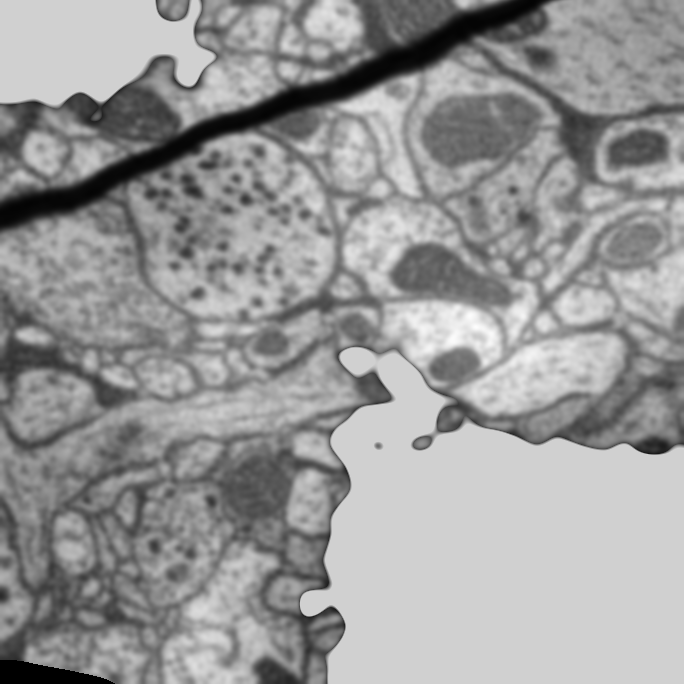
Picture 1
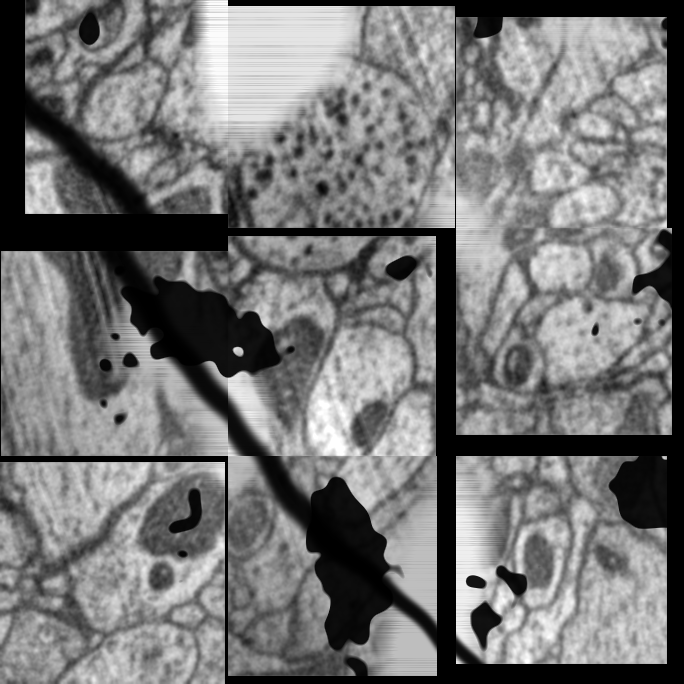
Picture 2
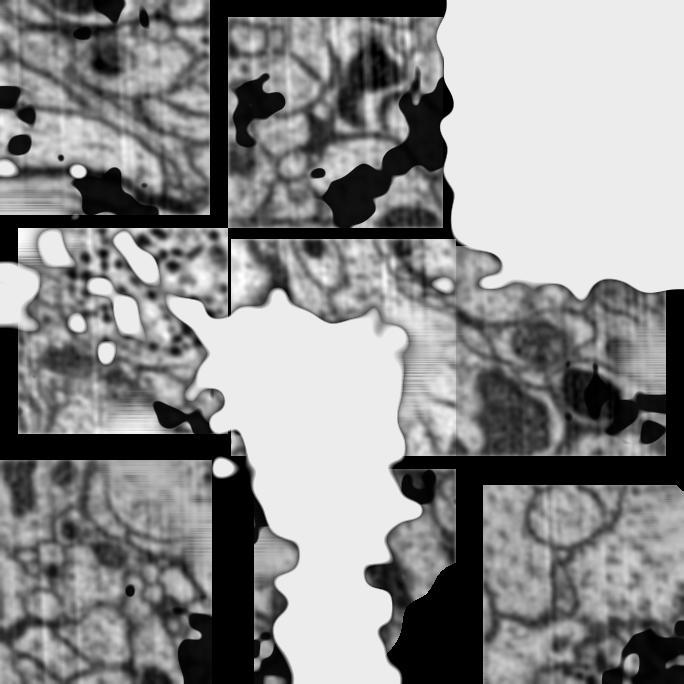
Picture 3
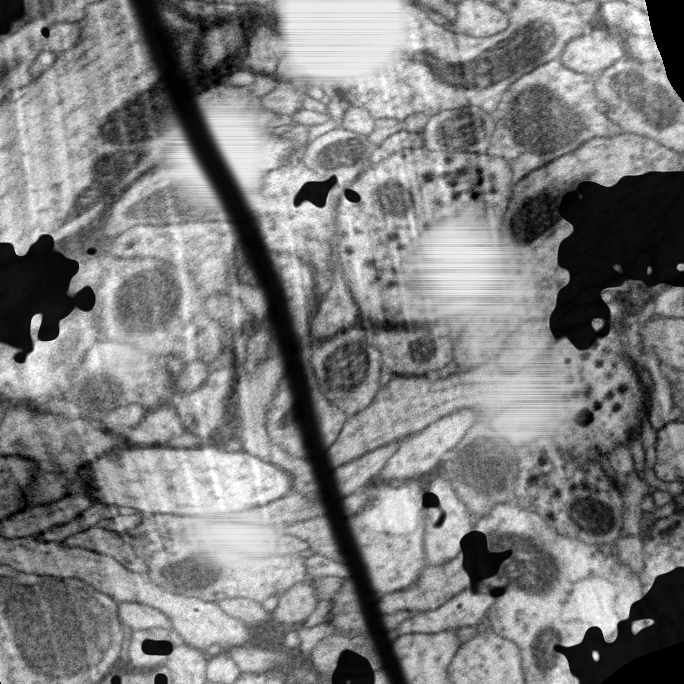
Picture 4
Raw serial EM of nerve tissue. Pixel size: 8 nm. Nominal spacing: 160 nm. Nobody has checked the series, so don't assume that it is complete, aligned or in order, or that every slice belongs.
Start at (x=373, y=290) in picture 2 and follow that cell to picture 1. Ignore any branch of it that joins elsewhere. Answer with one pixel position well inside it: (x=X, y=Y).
(x=33, y=484)

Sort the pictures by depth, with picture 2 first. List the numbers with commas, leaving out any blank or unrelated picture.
2, 1, 4, 3

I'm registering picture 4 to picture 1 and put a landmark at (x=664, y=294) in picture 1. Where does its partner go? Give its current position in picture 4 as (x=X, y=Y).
(x=76, y=440)

